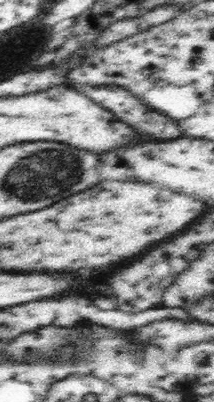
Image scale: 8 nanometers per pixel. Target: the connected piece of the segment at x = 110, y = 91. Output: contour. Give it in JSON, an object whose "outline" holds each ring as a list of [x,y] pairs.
{"outline":[[[86,86],[82,88],[82,92],[96,104],[110,110],[112,115],[116,114],[118,120],[130,124],[134,130],[142,134],[148,134],[156,140],[176,140],[184,136],[172,118],[156,110],[150,110],[122,86]]]}

